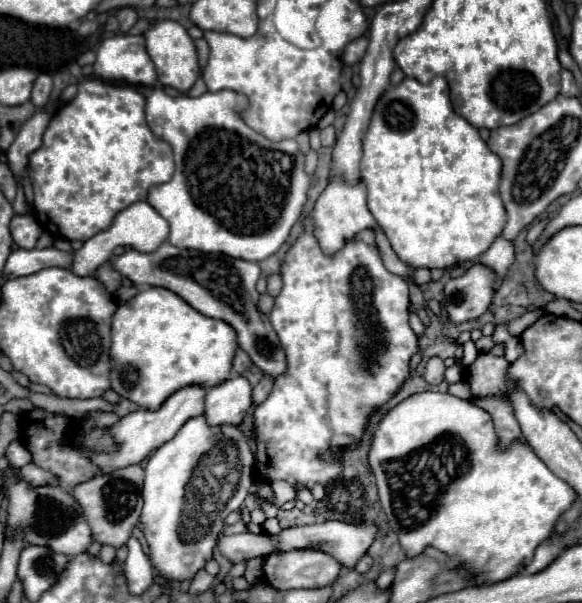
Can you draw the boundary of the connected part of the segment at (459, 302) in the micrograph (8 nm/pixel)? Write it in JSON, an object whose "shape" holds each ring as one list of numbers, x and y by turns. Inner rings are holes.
{"shape":[[476,264,464,276,450,280,444,288,448,320,462,324,480,318,492,302,494,280,494,270,484,264]]}

